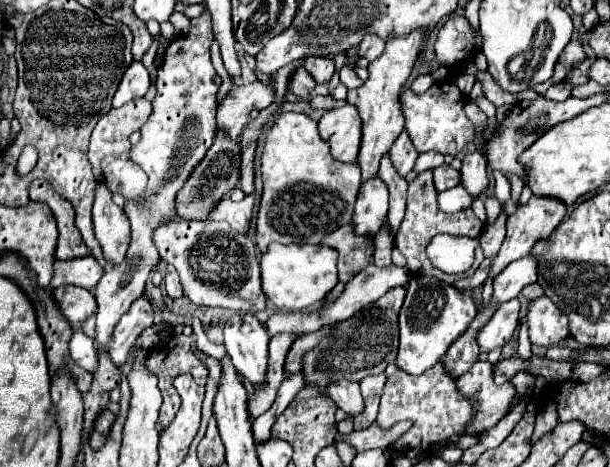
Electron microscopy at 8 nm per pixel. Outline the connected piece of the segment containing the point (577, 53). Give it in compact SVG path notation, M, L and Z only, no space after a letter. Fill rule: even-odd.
M571 40L571 42L565 46L565 50L561 52L561 56L559 56L559 60L557 60L557 64L555 64L555 72L553 72L553 76L545 82L545 88L551 86L551 84L555 84L555 82L559 82L559 80L565 80L565 76L569 74L569 70L571 70L575 64L579 64L583 58L585 58L583 46L581 46L577 40Z

